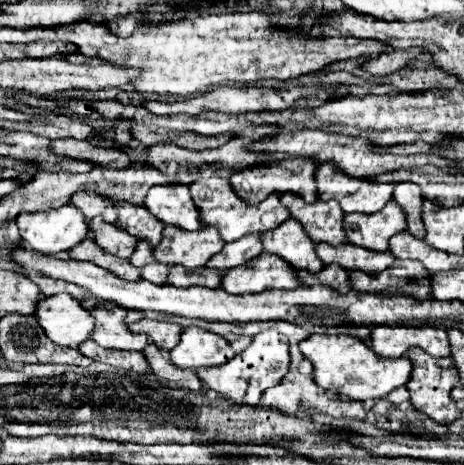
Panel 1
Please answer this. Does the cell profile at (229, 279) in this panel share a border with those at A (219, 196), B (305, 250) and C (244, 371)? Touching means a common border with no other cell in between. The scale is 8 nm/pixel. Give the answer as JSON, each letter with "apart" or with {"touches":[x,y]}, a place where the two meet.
{"A":"apart","B":{"touches":[282,258]},"C":"apart"}

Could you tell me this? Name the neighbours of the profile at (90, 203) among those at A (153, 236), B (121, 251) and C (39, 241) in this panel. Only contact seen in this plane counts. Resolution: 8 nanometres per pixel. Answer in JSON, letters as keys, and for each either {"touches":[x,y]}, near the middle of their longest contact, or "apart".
{"A":{"touches":[116,213]},"B":{"touches":[102,218]},"C":{"touches":[80,211]}}

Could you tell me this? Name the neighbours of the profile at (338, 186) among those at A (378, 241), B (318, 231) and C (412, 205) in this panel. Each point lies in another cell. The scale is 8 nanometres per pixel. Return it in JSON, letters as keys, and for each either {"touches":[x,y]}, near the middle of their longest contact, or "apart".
{"A":{"touches":[369,213]},"B":{"touches":[333,199]},"C":{"touches":[393,190]}}

